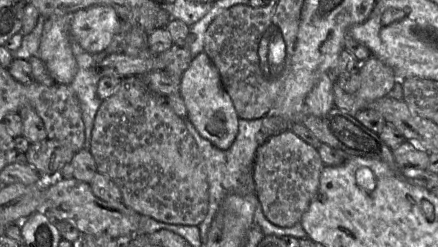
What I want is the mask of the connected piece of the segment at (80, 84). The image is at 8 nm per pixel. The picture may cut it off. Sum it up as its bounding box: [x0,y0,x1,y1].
[70,38,107,150]

